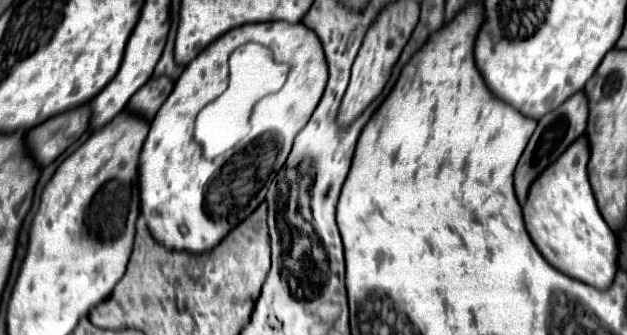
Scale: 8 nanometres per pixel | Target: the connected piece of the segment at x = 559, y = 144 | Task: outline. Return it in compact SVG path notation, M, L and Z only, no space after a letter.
M583 91L579 95L573 95L571 99L567 99L567 103L563 103L563 107L557 107L557 111L547 113L543 119L539 119L539 125L529 141L529 145L525 147L517 169L515 169L515 195L517 201L521 205L525 205L527 201L527 193L529 187L533 185L533 181L575 141L585 133L585 125L587 125L587 97L583 95Z

